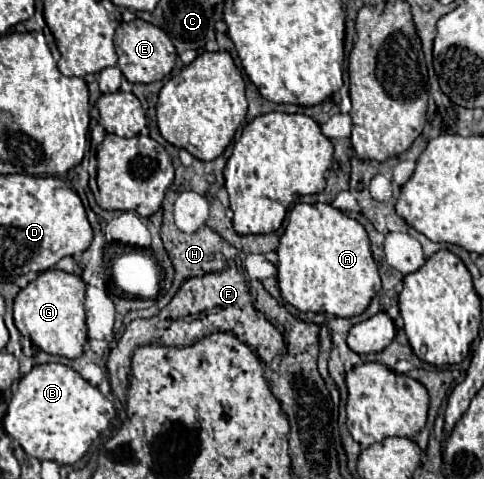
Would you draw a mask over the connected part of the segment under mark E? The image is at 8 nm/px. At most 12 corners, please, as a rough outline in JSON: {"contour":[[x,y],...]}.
{"contour":[[145,20],[121,22],[117,66],[133,84],[171,74],[173,42]]}

